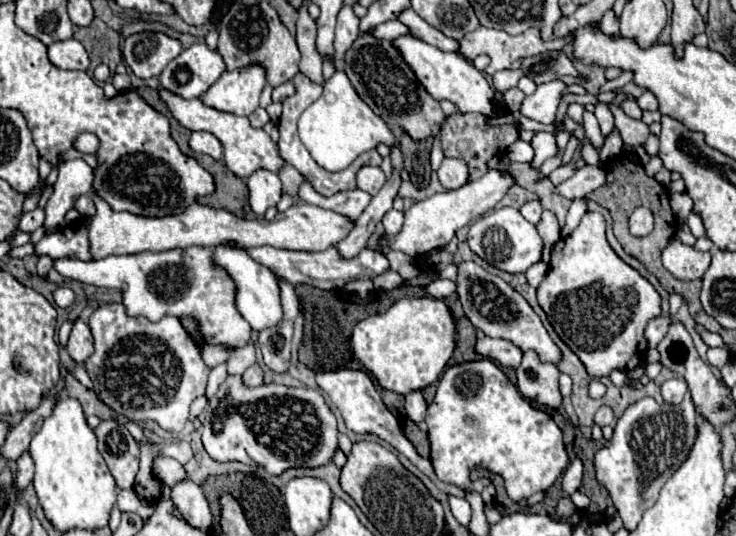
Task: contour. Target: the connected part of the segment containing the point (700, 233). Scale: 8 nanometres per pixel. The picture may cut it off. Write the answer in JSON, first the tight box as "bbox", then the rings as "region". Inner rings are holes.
{"bbox":[686,213,706,237],"region":[[[690,213],[690,217],[686,219],[686,225],[690,227],[690,231],[692,231],[694,237],[704,237],[704,235],[706,235],[704,223],[702,223],[702,219],[700,219],[696,213]]]}

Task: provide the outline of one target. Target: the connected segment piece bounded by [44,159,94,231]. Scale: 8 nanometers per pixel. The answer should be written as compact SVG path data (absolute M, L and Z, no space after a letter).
M66 161L60 165L58 179L54 183L54 193L50 195L46 203L46 229L48 231L58 231L66 227L64 215L68 209L74 207L76 199L84 193L92 191L92 179L94 179L94 169L84 161Z

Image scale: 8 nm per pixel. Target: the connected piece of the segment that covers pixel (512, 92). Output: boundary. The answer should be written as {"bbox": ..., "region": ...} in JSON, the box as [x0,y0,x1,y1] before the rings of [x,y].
{"bbox":[504,87,524,111],"region":[[[512,87],[512,89],[508,89],[508,91],[504,93],[504,101],[506,101],[506,105],[508,105],[510,111],[516,111],[516,109],[520,107],[522,99],[524,99],[524,93],[522,93],[518,87]]]}

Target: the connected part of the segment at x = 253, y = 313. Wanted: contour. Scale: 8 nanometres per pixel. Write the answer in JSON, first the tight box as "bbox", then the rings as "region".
{"bbox":[212,245,282,331],"region":[[[220,245],[212,253],[212,261],[216,267],[222,267],[228,271],[236,285],[236,309],[240,315],[250,323],[254,331],[262,331],[266,327],[274,327],[282,319],[282,307],[280,307],[280,291],[278,283],[274,279],[274,273],[268,271],[268,267],[256,263],[246,249],[238,247],[226,247]]]}

